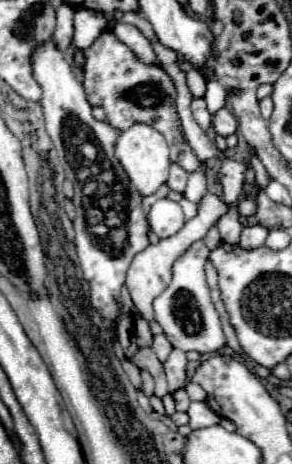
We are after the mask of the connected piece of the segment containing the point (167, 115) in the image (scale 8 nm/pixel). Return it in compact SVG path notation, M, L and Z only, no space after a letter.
M101 33L97 41L89 49L85 49L83 89L87 93L93 91L93 97L87 97L87 101L93 107L103 107L107 121L113 127L123 131L133 123L151 125L167 139L173 163L179 163L189 173L203 167L183 137L181 121L175 109L177 93L171 77L157 65L143 65L141 61L137 61L131 49L123 45L113 33Z

